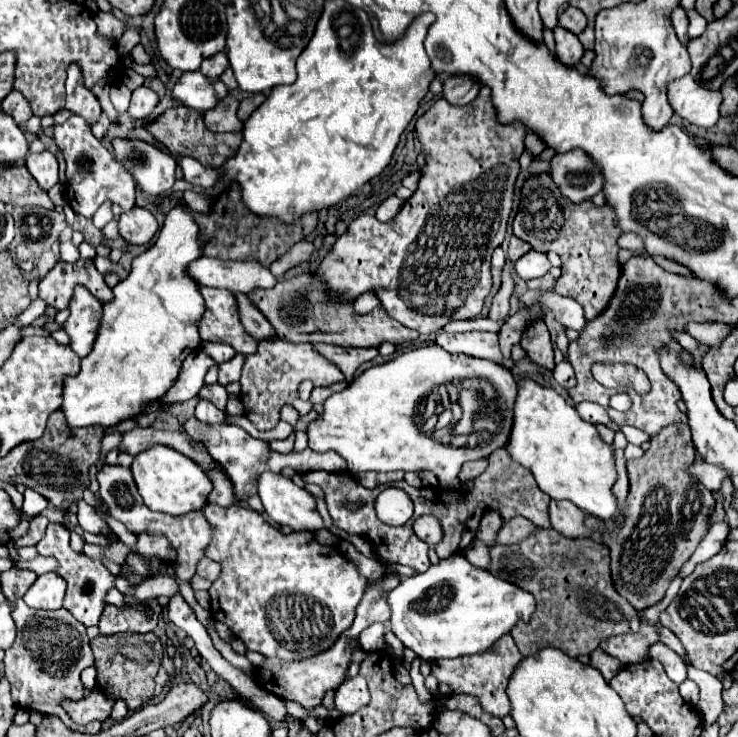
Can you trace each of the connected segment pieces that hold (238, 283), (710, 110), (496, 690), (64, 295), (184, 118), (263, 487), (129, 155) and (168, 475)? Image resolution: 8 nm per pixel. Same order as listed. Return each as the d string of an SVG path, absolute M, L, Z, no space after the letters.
M200 257L188 267L188 275L204 287L218 287L244 295L254 289L270 289L276 285L276 277L270 273L270 269L262 267L256 259L220 261Z
M684 75L668 83L668 103L688 123L712 127L720 119L722 93L698 85L692 75Z
M502 635L502 639L498 639L492 649L478 653L478 655L470 655L470 657L460 657L460 659L440 659L432 663L432 675L450 685L450 689L454 693L470 693L476 695L484 707L484 711L496 715L496 717L506 717L510 713L510 699L506 695L506 687L508 681L514 673L514 669L518 667L518 663L522 661L522 655L512 639L512 635Z
M80 259L76 263L58 261L40 281L40 297L56 309L68 309L76 285L86 287L100 303L110 303L114 297L92 259Z
M172 107L168 109L158 121L148 125L148 131L168 147L170 153L178 153L178 155L188 155L198 159L204 165L212 165L212 167L220 167L226 159L234 157L240 143L242 143L242 133L212 133L206 129L204 121L202 121L202 113L188 109L188 107Z
M264 471L258 475L258 497L268 517L280 527L292 527L294 531L318 531L324 527L314 497L280 473Z
M114 139L114 157L132 171L136 185L146 195L160 195L174 185L176 161L166 153L138 139Z
M156 445L148 451L142 451L140 455L136 455L130 469L146 507L150 507L152 511L186 515L190 511L200 511L208 503L208 493L212 491L212 481L208 479L208 475L198 465L194 465L192 459L178 451L172 451L170 447Z

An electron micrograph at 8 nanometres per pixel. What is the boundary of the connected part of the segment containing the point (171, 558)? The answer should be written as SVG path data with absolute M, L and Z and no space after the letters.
M140 533L136 545L130 547L130 551L138 553L146 559L158 557L162 563L174 563L176 561L176 551L172 549L172 545L164 537L158 537L158 535Z

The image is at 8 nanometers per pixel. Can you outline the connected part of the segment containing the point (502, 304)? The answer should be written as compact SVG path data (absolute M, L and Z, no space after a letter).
M504 269L504 271L502 271L502 287L500 287L500 291L494 295L494 299L492 299L492 307L490 307L490 315L488 315L490 319L500 321L500 319L506 319L506 317L508 317L512 291L514 291L514 279L512 279L510 271Z

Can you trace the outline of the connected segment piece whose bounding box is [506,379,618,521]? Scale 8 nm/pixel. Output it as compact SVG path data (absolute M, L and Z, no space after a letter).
M530 379L520 381L512 435L506 449L514 461L532 471L538 487L554 501L572 501L584 513L596 515L600 521L610 521L616 515L618 505L612 485L618 475L612 445L604 443L596 427L584 421L574 405L554 389L544 389Z

